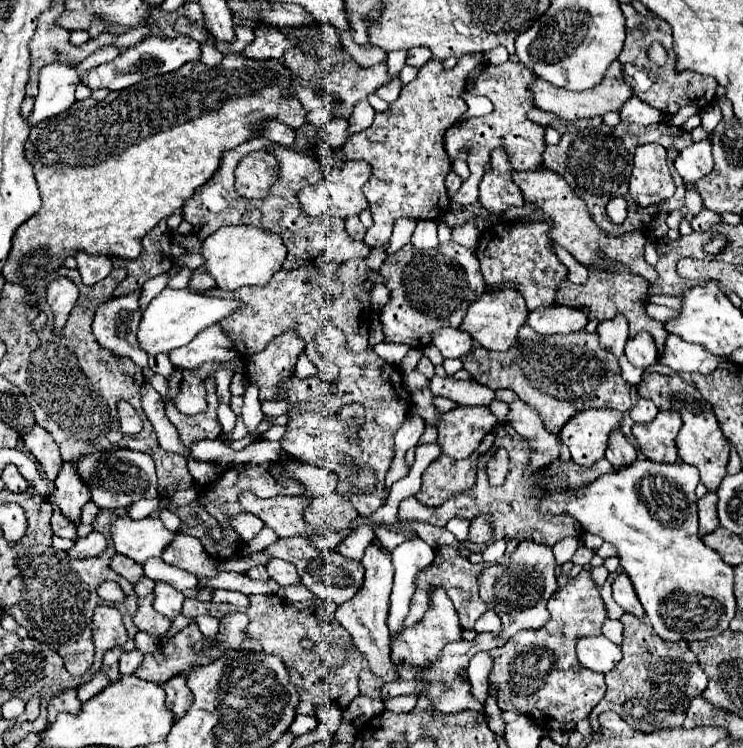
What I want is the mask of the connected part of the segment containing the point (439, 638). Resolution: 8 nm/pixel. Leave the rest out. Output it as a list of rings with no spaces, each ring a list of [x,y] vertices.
[[[432,589],[430,607],[424,613],[424,617],[414,627],[404,627],[398,635],[392,637],[390,657],[398,665],[398,671],[402,671],[404,679],[414,679],[418,667],[424,667],[426,663],[434,661],[440,655],[444,645],[460,639],[460,633],[462,633],[462,627],[458,627],[458,613],[454,611],[450,597],[442,589]]]

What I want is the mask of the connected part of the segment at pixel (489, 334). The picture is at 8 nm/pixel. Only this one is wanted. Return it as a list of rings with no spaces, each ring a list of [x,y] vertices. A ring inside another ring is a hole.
[[[500,289],[494,293],[484,293],[480,299],[476,299],[470,307],[466,317],[462,319],[460,329],[466,331],[478,345],[490,349],[490,351],[506,351],[516,343],[516,335],[520,325],[526,323],[528,307],[520,291],[516,289]]]

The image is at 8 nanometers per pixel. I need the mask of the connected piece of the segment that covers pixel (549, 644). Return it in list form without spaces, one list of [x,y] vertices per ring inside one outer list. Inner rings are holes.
[[[580,571],[564,587],[560,587],[560,591],[554,593],[554,597],[548,601],[548,607],[552,619],[546,627],[538,631],[520,631],[518,635],[514,635],[514,639],[508,639],[504,647],[490,651],[494,659],[494,667],[488,679],[498,687],[498,707],[502,711],[516,711],[528,715],[544,729],[572,731],[580,719],[586,719],[590,715],[590,711],[600,703],[606,691],[604,675],[584,669],[574,655],[574,643],[578,641],[578,637],[602,633],[600,627],[606,619],[606,609],[600,599],[600,589],[590,579],[590,571]]]

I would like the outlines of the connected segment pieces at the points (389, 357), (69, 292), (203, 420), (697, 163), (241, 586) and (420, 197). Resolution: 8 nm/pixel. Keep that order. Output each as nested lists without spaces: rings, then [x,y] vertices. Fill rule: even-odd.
[[[380,343],[380,347],[374,347],[378,357],[382,357],[384,361],[394,363],[394,365],[400,365],[400,361],[408,349],[410,347],[406,347],[406,345],[390,345],[390,343]]]
[[[58,277],[48,285],[46,299],[54,311],[54,327],[58,331],[66,323],[76,299],[78,299],[78,289],[66,277]]]
[[[206,379],[204,385],[208,391],[208,411],[206,413],[188,417],[188,415],[182,415],[172,401],[166,403],[166,415],[178,429],[186,447],[190,447],[192,443],[202,441],[202,439],[216,439],[222,431],[222,425],[218,423],[218,415],[216,415],[216,409],[218,409],[216,383],[214,383],[214,379]]]
[[[706,139],[682,149],[674,159],[674,167],[678,175],[684,179],[684,183],[694,183],[704,175],[708,175],[710,167],[714,167],[714,161],[710,155],[710,141]]]
[[[218,573],[210,579],[198,581],[196,589],[187,589],[182,593],[185,597],[198,597],[198,593],[202,589],[234,589],[244,595],[250,595],[250,593],[276,593],[280,589],[280,585],[274,583],[274,579],[252,581],[246,573],[244,575],[242,573]]]
[[[464,55],[450,71],[444,69],[442,63],[422,65],[416,79],[402,87],[400,97],[390,103],[384,113],[376,113],[374,123],[352,135],[342,147],[346,159],[364,159],[372,165],[372,177],[364,185],[364,195],[374,217],[374,225],[364,237],[364,243],[370,249],[388,243],[392,223],[398,217],[414,221],[444,217],[446,211],[438,203],[450,203],[444,179],[452,169],[444,151],[444,133],[468,111],[462,97],[464,79],[478,61],[482,61],[482,55]]]

